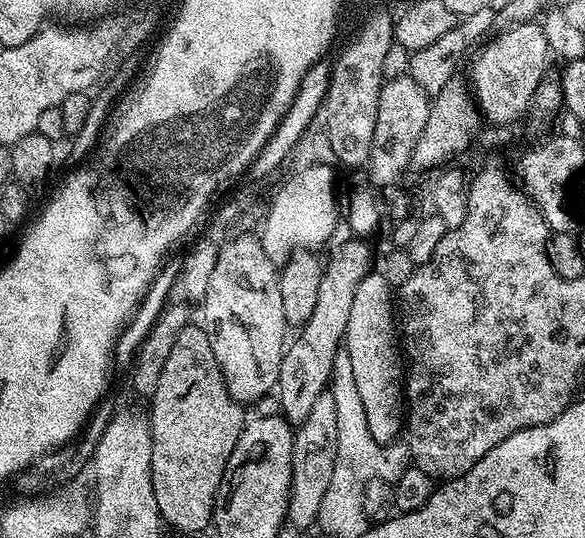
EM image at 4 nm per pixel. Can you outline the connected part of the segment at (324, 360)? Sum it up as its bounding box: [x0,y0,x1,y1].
[276,238,372,426]

